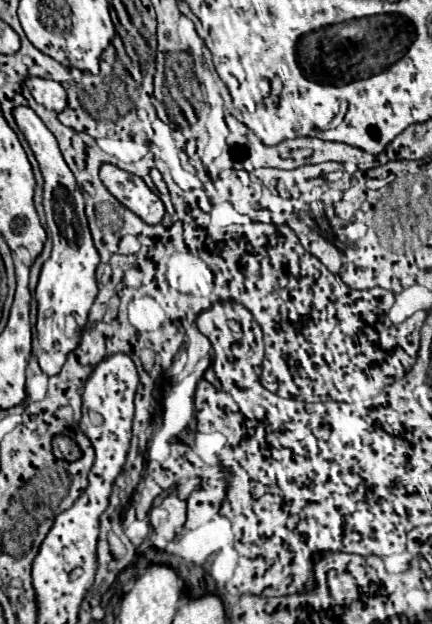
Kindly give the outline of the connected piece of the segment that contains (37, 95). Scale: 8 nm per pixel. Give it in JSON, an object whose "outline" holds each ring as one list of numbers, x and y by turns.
{"outline":[[26,78,26,86,32,92,34,100,42,106,46,106,48,110,60,112,66,106,66,90,62,84,54,82,54,80,46,80,46,78]]}

